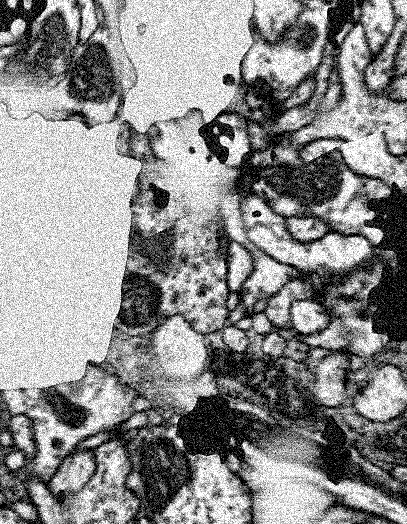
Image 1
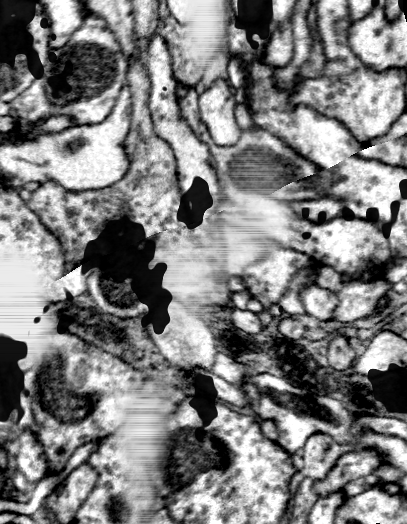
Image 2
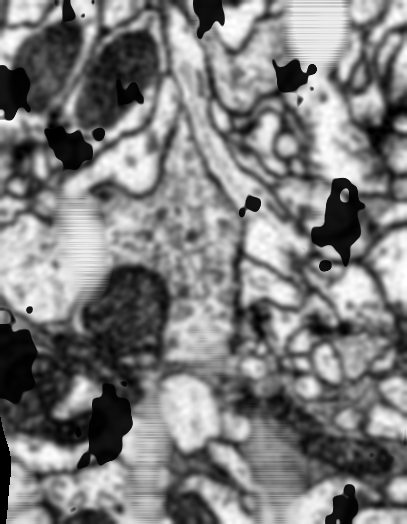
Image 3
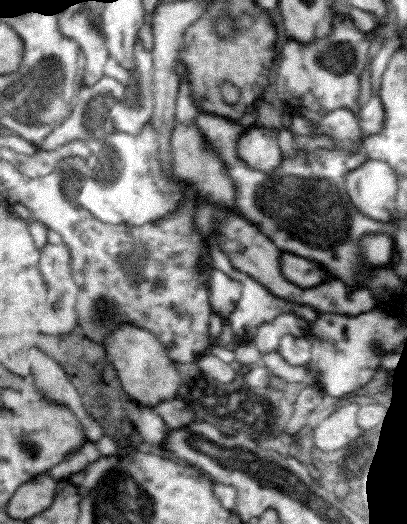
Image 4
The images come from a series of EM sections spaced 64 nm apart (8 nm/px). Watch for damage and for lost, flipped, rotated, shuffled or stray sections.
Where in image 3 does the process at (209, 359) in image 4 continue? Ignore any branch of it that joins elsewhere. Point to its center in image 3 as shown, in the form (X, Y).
(253, 368)

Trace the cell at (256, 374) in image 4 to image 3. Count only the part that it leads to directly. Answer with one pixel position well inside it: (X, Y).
(307, 387)

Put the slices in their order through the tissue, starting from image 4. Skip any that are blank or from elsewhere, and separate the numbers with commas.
4, 1, 2, 3

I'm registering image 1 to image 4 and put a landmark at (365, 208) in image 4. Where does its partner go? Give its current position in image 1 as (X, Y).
(360, 161)

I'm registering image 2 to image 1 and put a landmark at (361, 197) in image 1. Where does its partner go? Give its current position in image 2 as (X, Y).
(371, 179)

